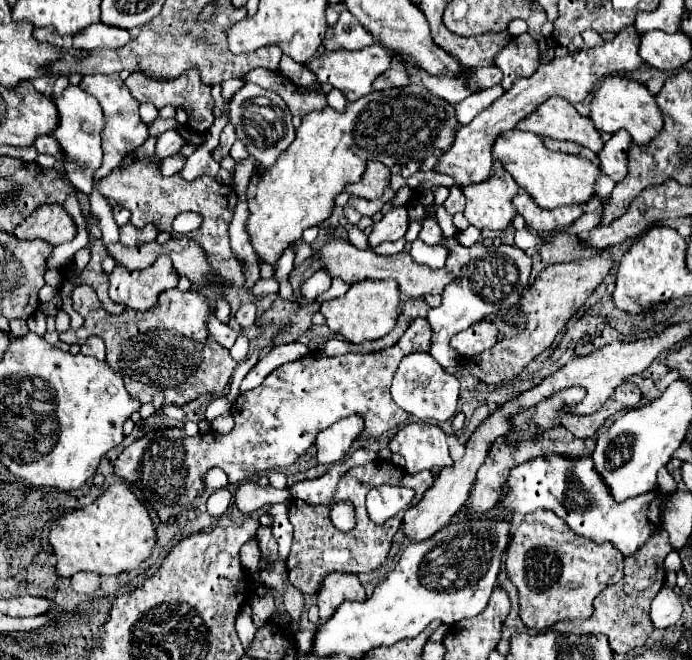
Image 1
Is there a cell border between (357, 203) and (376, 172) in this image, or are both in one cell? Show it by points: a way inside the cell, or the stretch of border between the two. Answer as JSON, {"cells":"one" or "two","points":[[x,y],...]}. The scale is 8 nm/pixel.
{"cells":"two","points":[[351,196],[359,196],[368,200],[380,199],[383,196],[383,193],[388,188],[390,188]]}

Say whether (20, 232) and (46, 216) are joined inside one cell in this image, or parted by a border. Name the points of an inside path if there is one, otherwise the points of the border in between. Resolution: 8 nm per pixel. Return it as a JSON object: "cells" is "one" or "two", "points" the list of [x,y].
{"cells":"one","points":[[34,229]]}

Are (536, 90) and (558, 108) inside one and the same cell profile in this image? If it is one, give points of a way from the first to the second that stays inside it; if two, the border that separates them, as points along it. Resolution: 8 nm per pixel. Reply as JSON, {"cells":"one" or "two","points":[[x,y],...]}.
{"cells":"two","points":[[516,128],[517,123],[521,119],[531,115],[533,111],[536,111],[551,97],[564,97],[569,103],[574,105]]}

